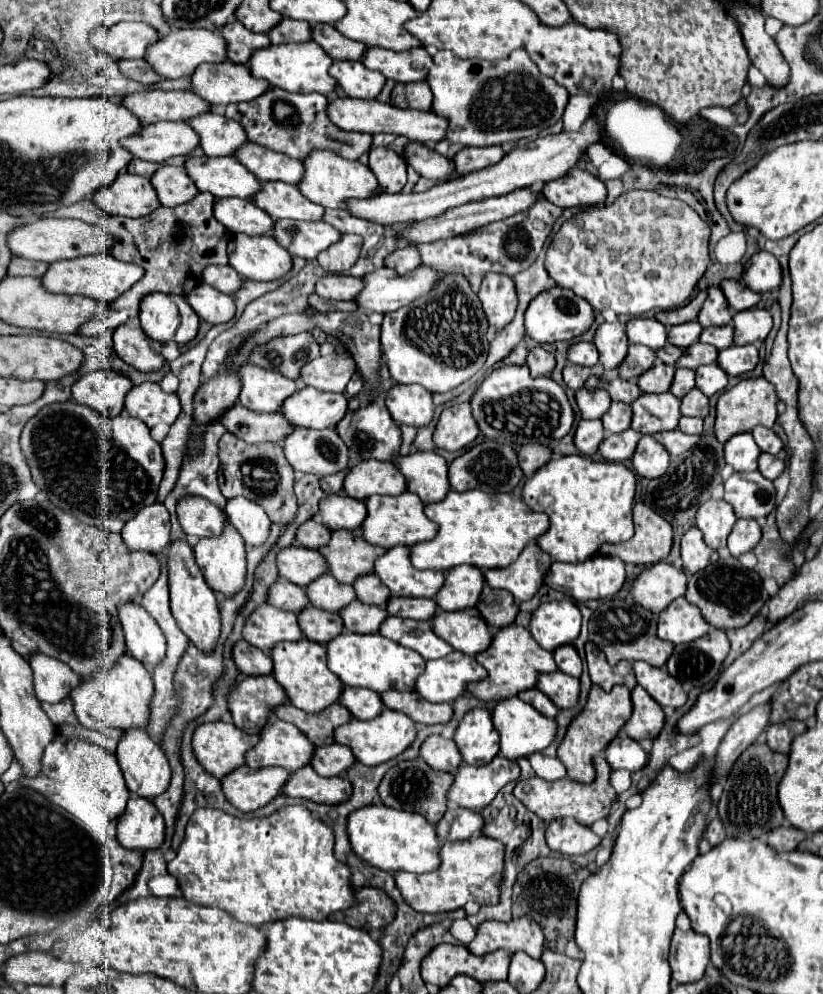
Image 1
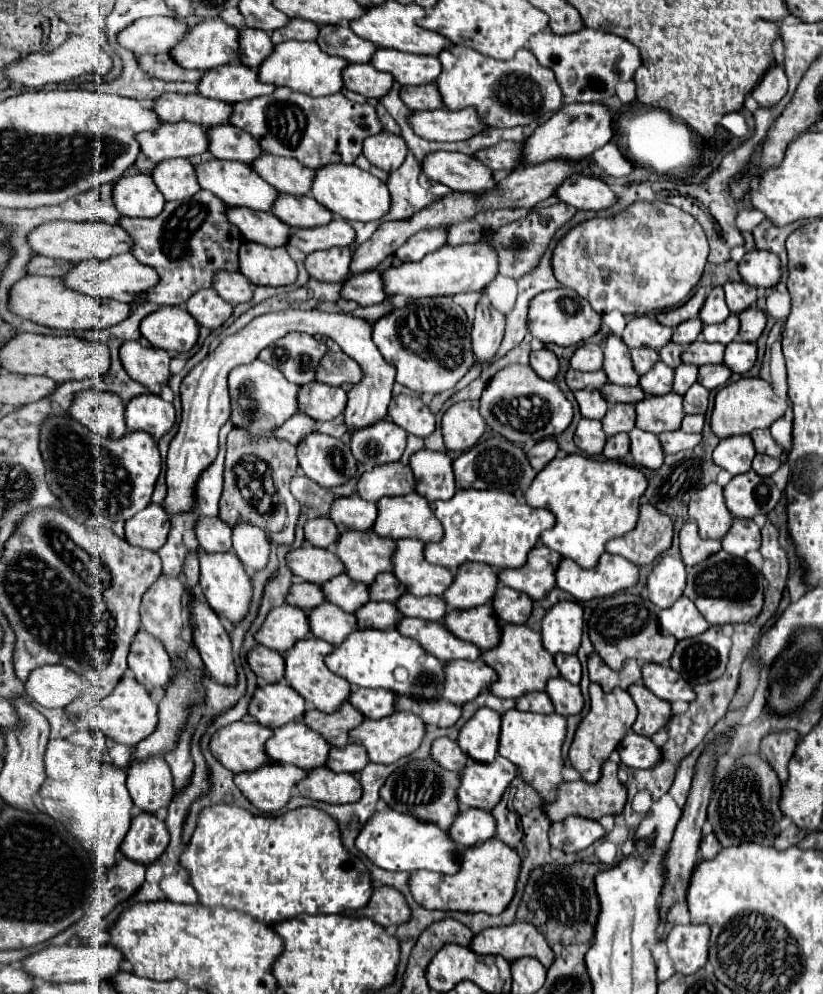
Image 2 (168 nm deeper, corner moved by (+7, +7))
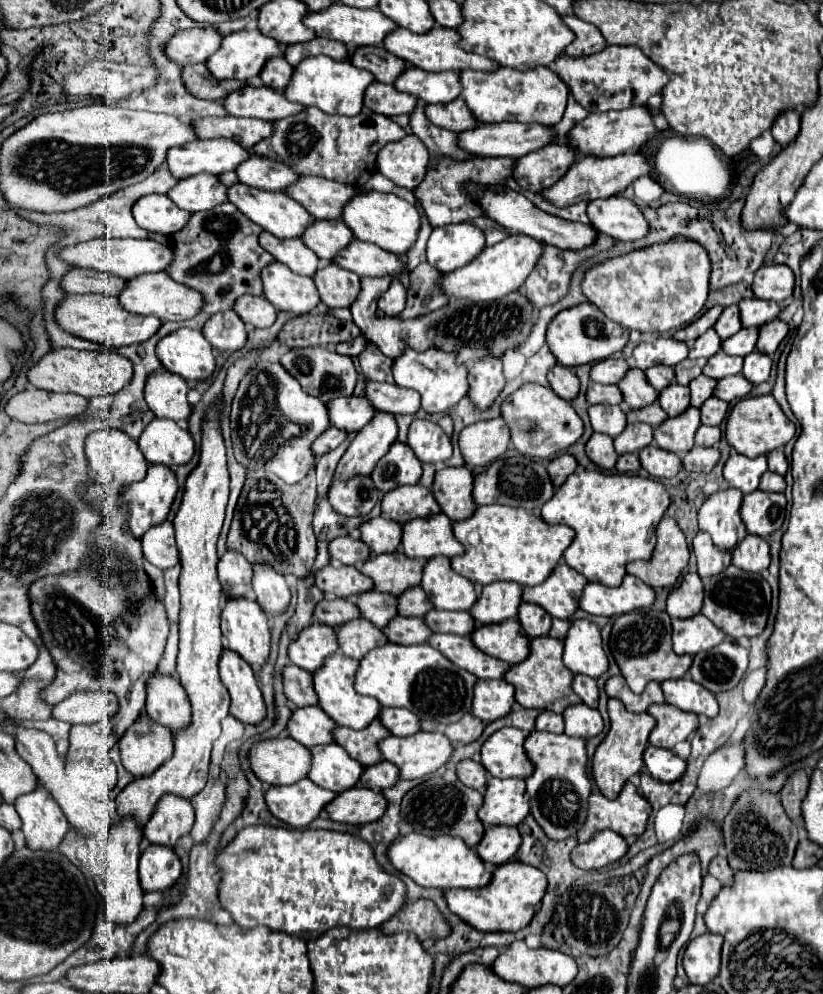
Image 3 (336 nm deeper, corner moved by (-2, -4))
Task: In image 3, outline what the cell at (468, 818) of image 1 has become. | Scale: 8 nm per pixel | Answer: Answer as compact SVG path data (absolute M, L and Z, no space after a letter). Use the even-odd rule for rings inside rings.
M489 826L485 828L485 834L475 850L487 868L495 868L503 862L509 862L515 856L519 844L521 844L521 836L517 828Z

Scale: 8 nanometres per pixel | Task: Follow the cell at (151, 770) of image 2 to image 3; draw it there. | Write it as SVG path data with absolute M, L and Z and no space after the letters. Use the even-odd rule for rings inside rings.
M165 794L157 800L153 816L143 828L143 836L151 844L175 846L183 834L191 832L193 818L195 816L189 800L175 794Z

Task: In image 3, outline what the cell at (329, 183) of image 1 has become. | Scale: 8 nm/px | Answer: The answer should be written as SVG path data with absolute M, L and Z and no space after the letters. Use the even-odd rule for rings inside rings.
M361 190L343 206L341 214L343 214L341 220L353 230L355 238L377 244L379 248L383 248L387 252L393 252L393 254L407 252L417 240L417 232L419 232L417 208L395 194Z

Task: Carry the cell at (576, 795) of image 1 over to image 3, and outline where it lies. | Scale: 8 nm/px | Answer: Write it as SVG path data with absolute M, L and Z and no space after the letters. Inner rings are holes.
M627 782L615 800L609 800L601 794L589 796L587 820L577 832L579 842L587 842L599 830L613 830L621 836L639 836L645 830L651 806L643 794Z

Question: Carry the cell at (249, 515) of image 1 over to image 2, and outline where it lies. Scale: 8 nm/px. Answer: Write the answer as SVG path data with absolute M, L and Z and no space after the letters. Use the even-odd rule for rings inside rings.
M240 521L232 529L232 541L234 541L234 553L238 555L242 565L250 569L248 573L256 573L266 567L270 555L270 543L262 533L262 529Z

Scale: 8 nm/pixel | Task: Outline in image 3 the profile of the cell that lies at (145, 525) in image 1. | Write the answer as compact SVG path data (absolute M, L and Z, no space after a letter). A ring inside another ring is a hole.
M169 520L151 526L149 532L141 538L141 546L143 546L143 556L161 570L171 568L179 562L175 532Z

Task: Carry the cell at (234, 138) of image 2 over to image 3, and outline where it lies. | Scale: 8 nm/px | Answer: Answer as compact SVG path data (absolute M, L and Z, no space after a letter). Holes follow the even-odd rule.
M249 152L249 158L243 160L235 172L239 176L239 182L273 192L283 192L289 184L293 184L299 178L299 174L283 162L255 152Z

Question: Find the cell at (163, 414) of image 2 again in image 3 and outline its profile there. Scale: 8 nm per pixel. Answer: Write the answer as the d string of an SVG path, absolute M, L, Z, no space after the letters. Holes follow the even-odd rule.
M153 418L139 436L139 448L151 464L185 464L195 452L191 434L175 420Z

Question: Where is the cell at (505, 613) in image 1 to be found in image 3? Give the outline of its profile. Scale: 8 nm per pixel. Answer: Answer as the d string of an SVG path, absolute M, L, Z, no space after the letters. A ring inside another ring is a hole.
M521 602L519 606L519 622L521 622L521 628L525 630L525 634L529 638L535 638L535 636L545 636L549 634L549 628L551 628L551 616L537 604L529 604L529 602Z

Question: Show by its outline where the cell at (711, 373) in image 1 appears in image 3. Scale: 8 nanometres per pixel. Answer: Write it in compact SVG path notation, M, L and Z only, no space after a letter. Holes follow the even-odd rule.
M735 374L735 376L721 378L715 386L713 396L721 398L725 402L735 402L735 400L745 398L751 392L751 388L753 388L753 384L743 374Z

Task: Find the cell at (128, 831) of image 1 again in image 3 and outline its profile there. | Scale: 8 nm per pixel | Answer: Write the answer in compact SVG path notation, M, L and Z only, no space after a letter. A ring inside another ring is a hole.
M151 844L139 858L139 882L145 892L167 890L181 876L181 860L173 848Z

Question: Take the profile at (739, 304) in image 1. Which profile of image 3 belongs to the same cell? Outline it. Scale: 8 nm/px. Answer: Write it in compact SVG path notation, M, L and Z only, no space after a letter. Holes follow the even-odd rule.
M751 298L751 300L741 300L739 304L741 310L741 322L743 326L761 326L765 322L771 322L779 314L779 304L773 300L761 300L761 298Z

